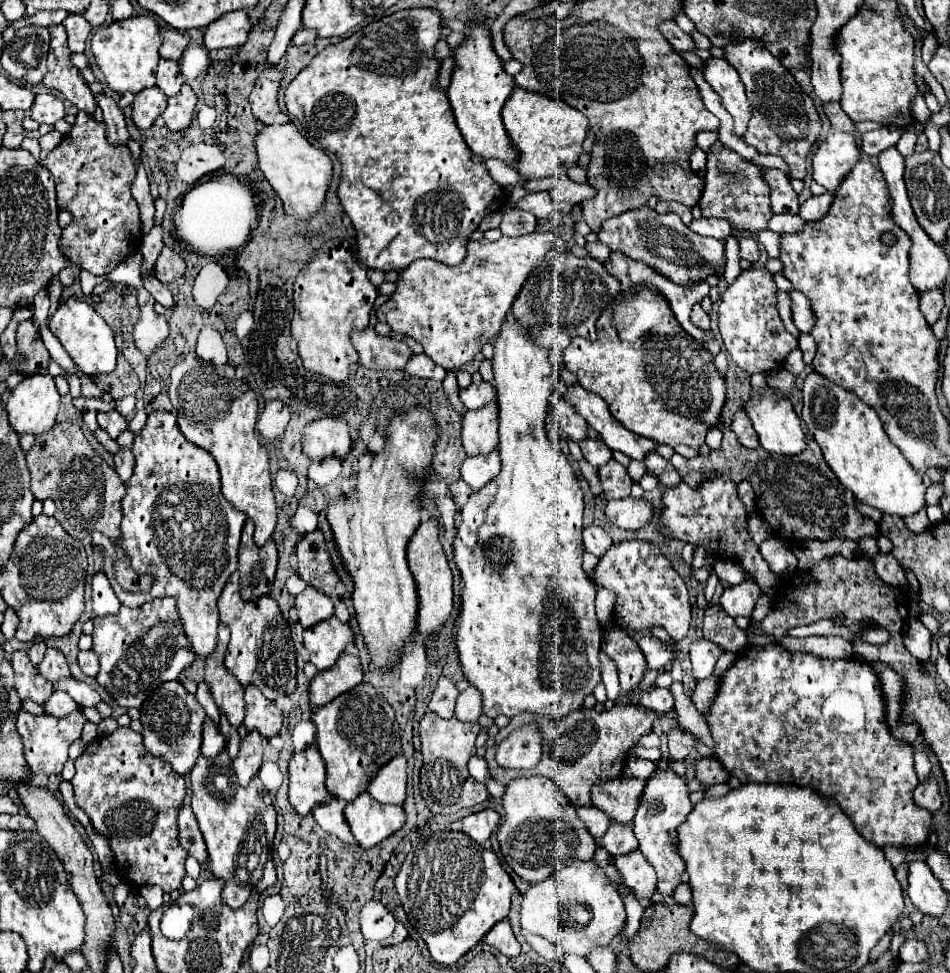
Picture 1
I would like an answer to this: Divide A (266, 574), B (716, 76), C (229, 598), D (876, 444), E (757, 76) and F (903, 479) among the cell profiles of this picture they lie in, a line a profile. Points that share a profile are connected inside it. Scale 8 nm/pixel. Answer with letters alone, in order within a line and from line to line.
A
B
C
D F
E

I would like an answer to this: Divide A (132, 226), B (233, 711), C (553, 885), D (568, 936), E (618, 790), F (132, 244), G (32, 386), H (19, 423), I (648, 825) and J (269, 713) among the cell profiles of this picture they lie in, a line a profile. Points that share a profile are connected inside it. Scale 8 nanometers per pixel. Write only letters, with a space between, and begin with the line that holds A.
A F
B
C D
E
G H
I
J

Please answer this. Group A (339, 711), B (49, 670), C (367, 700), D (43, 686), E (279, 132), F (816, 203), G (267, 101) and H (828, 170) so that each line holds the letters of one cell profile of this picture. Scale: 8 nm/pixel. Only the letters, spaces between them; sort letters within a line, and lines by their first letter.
A C
B
D
E
F
G
H

